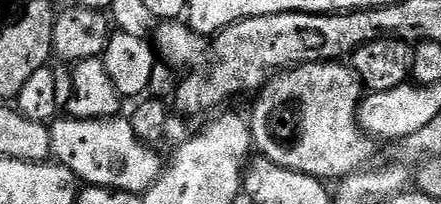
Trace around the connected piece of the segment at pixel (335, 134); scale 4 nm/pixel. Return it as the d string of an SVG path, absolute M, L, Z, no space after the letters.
M347 63L299 64L296 68L277 72L255 93L254 99L252 116L249 115L247 121L255 151L278 166L316 176L325 182L337 182L363 169L376 152L377 145L358 123L362 85L360 77Z

